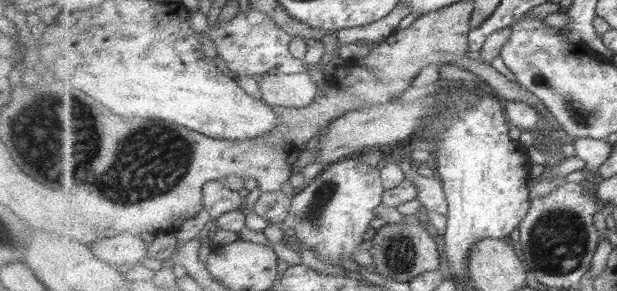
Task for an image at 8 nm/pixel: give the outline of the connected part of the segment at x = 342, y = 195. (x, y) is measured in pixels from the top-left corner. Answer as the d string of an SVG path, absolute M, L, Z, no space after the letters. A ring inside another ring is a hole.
M358 155L346 157L340 162L326 167L321 176L316 177L307 188L292 197L291 213L286 225L294 229L293 236L296 237L296 241L311 250L322 262L338 265L340 255L350 255L354 260L354 255L356 255L366 231L370 229L372 220L376 219L376 209L382 205L385 189L380 170L363 163Z

